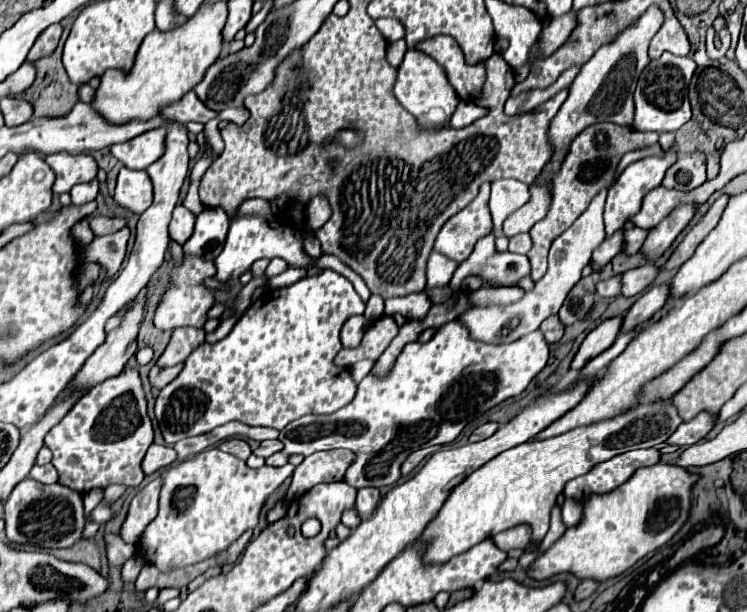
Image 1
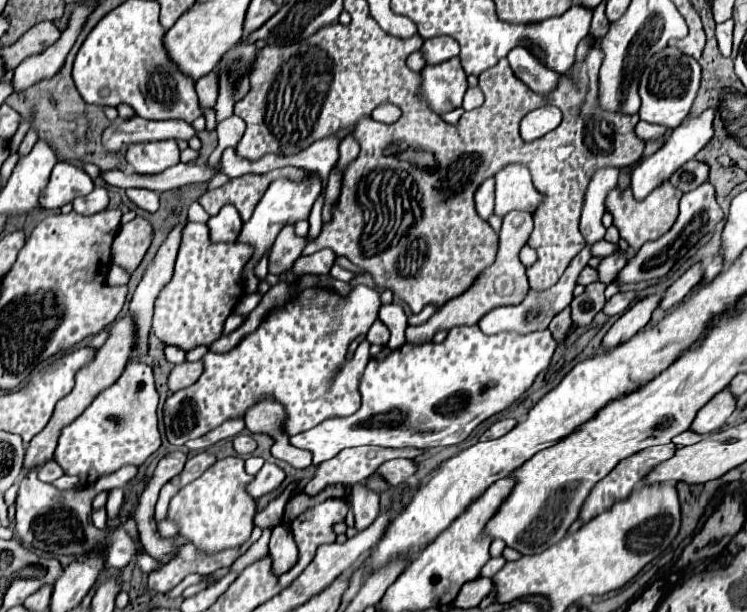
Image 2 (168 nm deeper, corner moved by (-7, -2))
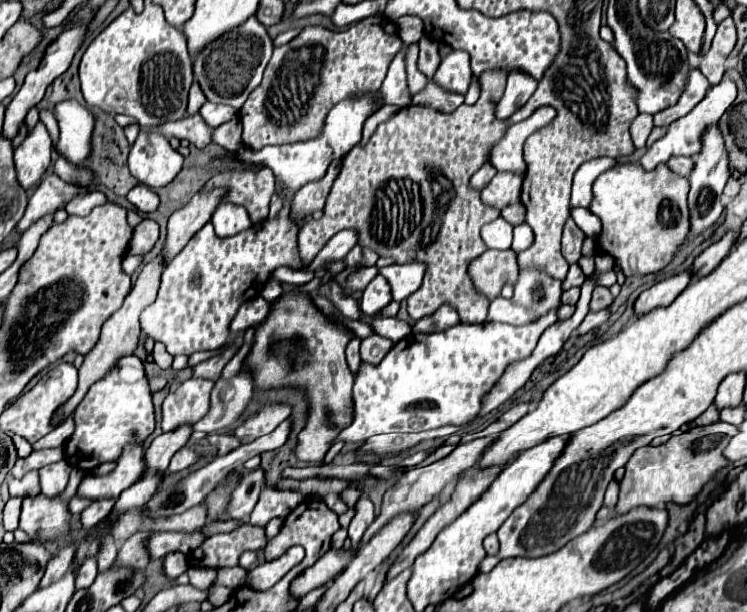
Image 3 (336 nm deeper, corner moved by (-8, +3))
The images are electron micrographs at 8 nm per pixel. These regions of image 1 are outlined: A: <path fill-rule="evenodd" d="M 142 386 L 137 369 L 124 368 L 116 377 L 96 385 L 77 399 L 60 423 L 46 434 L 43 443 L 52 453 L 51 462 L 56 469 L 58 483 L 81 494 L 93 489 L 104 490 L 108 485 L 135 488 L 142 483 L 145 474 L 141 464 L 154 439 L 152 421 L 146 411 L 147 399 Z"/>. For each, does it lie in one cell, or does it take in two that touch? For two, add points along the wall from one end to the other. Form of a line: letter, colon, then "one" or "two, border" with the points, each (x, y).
A: one

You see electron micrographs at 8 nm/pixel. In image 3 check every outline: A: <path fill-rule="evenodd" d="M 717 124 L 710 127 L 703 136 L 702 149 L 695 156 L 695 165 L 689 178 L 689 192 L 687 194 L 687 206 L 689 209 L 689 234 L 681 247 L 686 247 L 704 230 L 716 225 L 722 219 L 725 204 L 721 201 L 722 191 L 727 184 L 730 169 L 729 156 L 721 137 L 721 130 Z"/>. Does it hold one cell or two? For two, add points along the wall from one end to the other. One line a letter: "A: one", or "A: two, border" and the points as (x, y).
A: one

